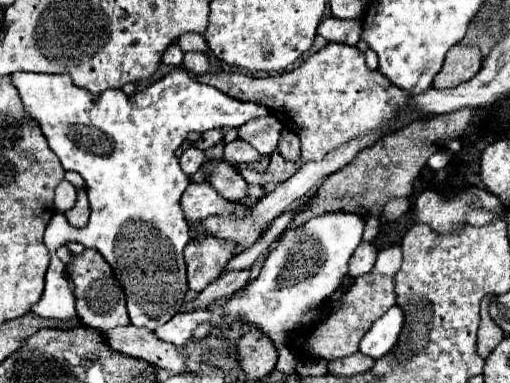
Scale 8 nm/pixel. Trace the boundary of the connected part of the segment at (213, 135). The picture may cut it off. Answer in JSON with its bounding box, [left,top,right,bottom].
[181,129,223,151]

